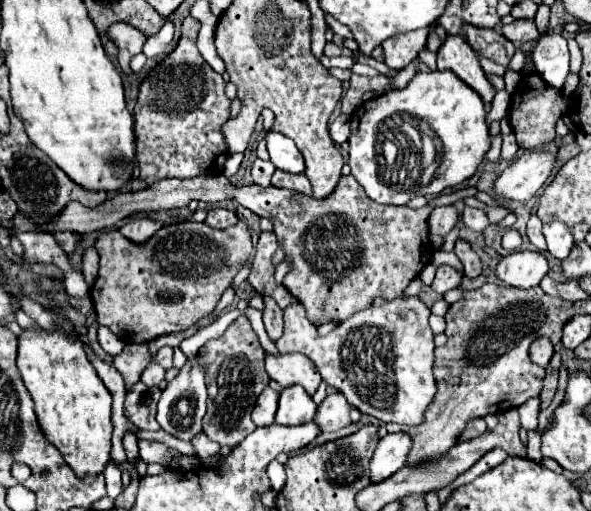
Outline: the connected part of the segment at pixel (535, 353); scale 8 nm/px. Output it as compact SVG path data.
M536 338L536 342L532 342L530 346L530 360L540 366L548 366L552 354L554 354L554 346L552 342L548 342L548 338Z

